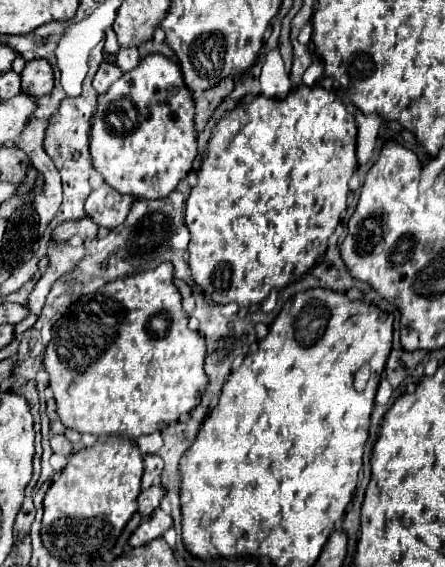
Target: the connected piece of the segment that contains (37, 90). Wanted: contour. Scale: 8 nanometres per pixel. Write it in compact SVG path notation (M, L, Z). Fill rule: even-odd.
M46 59L28 61L24 71L20 73L20 77L22 77L22 91L28 93L34 99L48 95L52 91L52 87L54 87L52 67L50 67L50 63Z

